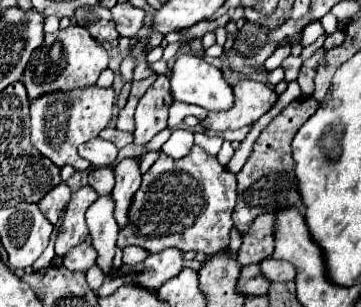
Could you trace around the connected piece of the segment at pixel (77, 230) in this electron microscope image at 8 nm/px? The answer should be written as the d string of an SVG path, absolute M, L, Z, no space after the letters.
M83 185L81 189L77 189L73 193L73 197L65 209L61 229L55 239L55 253L57 255L65 255L67 251L77 247L79 243L83 243L85 237L89 235L89 229L85 225L85 211L93 203L93 199L97 199L97 191L93 191L91 185Z

